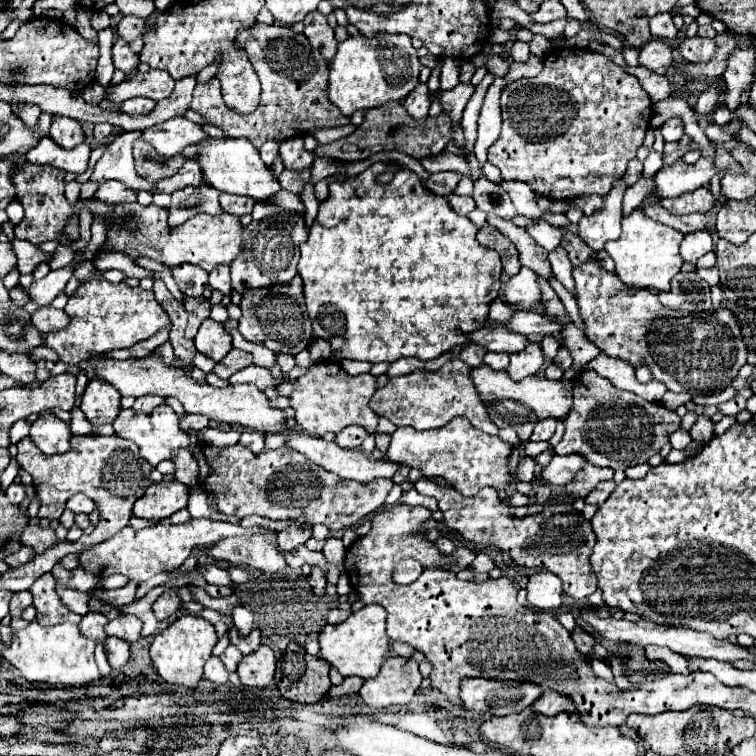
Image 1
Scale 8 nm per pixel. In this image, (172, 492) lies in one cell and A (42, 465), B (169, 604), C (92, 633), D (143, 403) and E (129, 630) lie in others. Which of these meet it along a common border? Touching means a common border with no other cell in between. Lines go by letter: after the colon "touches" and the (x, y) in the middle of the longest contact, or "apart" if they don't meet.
A: touches (138, 497)
B: apart
C: apart
D: apart
E: apart

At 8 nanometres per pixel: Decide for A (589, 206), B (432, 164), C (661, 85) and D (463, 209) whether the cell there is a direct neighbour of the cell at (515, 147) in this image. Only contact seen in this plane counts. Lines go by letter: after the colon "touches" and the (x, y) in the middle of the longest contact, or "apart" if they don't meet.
A: touches (586, 194)
B: apart
C: touches (640, 84)
D: apart

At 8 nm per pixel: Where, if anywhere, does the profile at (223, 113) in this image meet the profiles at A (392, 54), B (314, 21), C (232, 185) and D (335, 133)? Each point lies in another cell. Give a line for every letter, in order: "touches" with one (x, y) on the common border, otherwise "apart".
A: touches (328, 95)
B: touches (315, 48)
C: touches (245, 139)
D: touches (329, 127)

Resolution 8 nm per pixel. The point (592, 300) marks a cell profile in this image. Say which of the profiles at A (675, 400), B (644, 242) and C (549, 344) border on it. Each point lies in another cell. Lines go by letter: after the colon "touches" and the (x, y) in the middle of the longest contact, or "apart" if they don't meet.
A: touches (680, 392)
B: touches (632, 285)
C: apart

